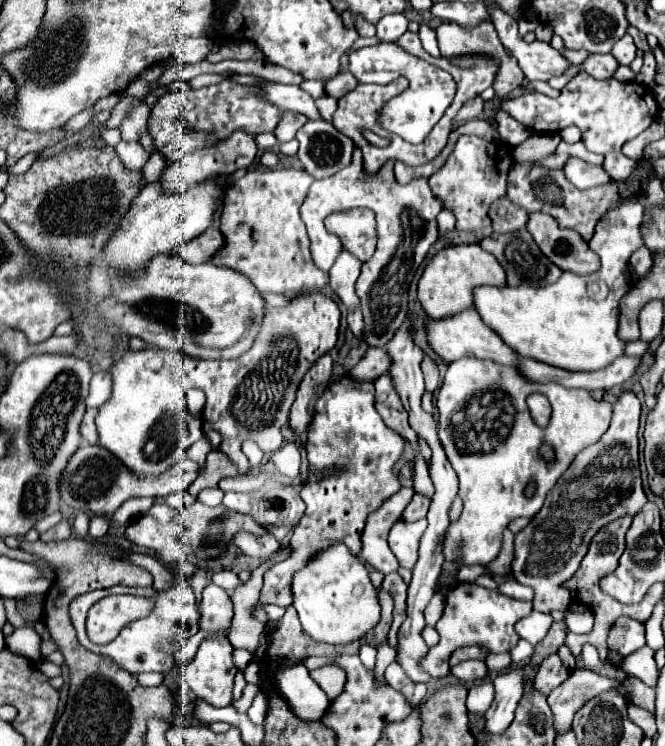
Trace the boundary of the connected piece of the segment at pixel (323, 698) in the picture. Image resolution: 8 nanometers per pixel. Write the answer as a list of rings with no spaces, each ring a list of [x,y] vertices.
[[[302,662],[292,664],[292,668],[282,668],[280,672],[276,672],[276,680],[272,682],[276,684],[276,688],[280,688],[280,694],[300,720],[318,722],[330,704],[328,696],[310,678]]]

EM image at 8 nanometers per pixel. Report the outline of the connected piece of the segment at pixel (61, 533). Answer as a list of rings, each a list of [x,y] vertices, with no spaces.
[[[60,520],[48,532],[40,534],[40,540],[44,540],[44,542],[50,542],[50,540],[66,540],[70,534],[72,534],[72,526],[66,520]]]

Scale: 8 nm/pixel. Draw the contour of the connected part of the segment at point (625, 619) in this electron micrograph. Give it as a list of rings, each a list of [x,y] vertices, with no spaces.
[[[622,616],[608,630],[608,650],[618,652],[620,656],[628,656],[644,644],[644,624],[632,620],[630,616]]]

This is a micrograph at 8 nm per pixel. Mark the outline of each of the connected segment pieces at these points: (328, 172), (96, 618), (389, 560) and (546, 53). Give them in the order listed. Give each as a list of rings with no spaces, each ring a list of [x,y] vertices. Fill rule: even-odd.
[[[308,120],[298,130],[296,140],[300,142],[298,160],[316,180],[328,178],[350,164],[354,144],[330,122]]]
[[[108,596],[96,602],[86,620],[88,638],[94,644],[112,642],[120,628],[136,618],[144,618],[152,612],[152,600],[142,596]]]
[[[400,488],[400,492],[388,498],[366,520],[366,528],[362,532],[362,550],[358,558],[362,558],[366,564],[380,570],[382,574],[390,574],[398,570],[398,560],[392,554],[386,538],[392,524],[402,516],[410,496],[412,496],[412,488]]]
[[[512,26],[512,42],[510,46],[514,46],[514,56],[524,72],[524,76],[532,82],[532,80],[550,80],[552,76],[560,76],[570,64],[562,58],[562,54],[558,50],[554,50],[550,44],[546,42],[532,42],[526,44],[524,40],[518,40],[518,32],[514,32]]]

